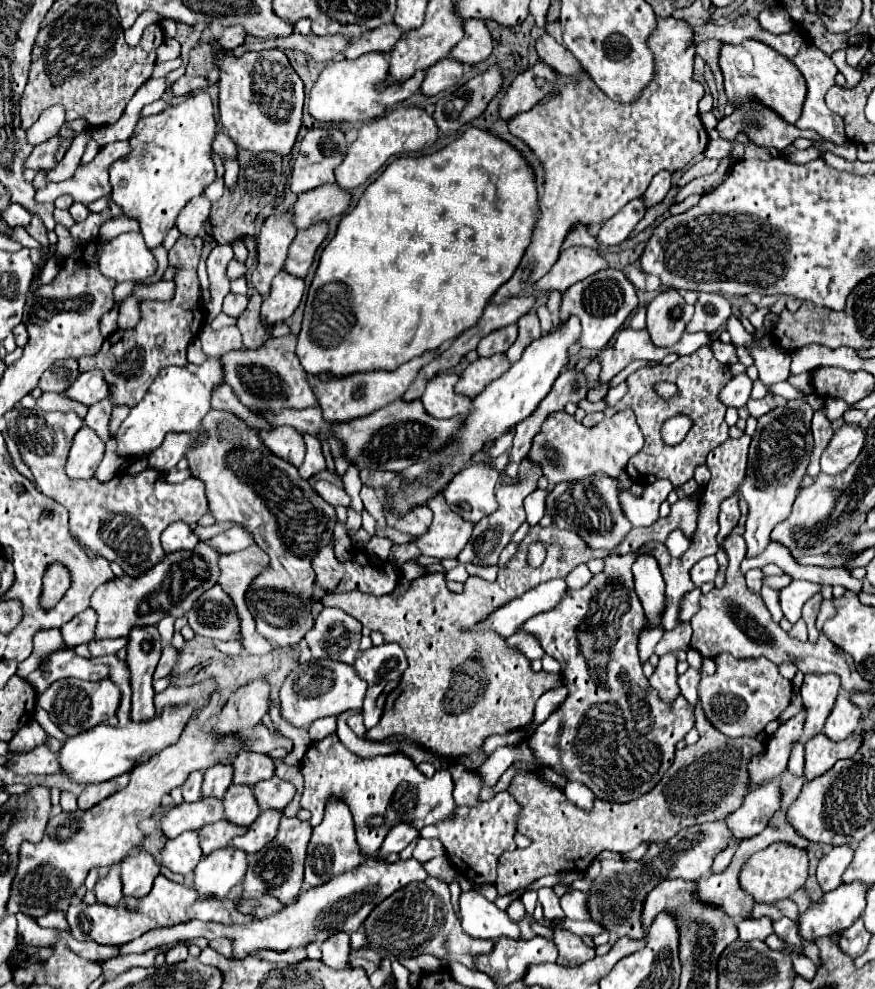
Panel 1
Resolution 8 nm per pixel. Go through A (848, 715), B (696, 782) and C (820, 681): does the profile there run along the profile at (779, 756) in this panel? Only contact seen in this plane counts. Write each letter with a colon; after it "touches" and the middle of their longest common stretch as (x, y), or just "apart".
A: apart
B: touches (750, 761)
C: touches (804, 723)

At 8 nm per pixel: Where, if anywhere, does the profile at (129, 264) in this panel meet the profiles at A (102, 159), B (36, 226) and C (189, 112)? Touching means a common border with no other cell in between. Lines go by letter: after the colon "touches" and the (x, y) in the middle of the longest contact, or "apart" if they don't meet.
A: apart
B: apart
C: touches (144, 240)

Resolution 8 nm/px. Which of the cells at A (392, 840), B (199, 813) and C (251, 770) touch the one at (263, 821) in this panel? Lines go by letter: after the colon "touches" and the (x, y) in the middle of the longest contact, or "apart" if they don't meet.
A: apart
B: apart
C: apart

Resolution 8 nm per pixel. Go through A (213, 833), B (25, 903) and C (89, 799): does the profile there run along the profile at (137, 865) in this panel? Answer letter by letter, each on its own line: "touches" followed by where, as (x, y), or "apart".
A: apart
B: touches (129, 854)
C: apart

